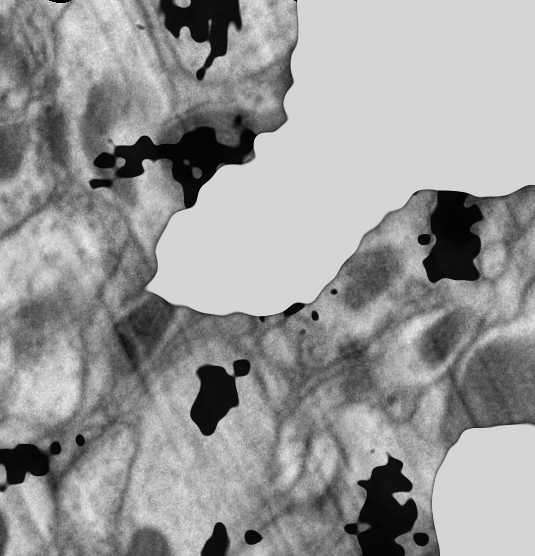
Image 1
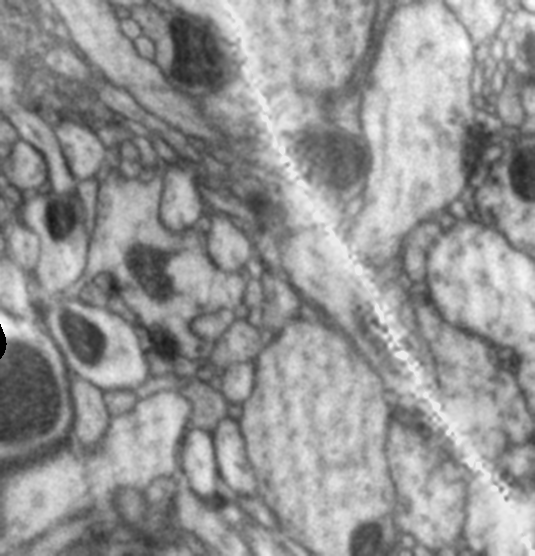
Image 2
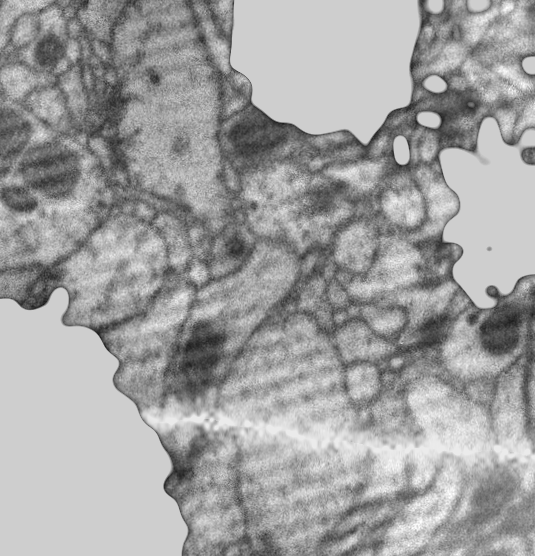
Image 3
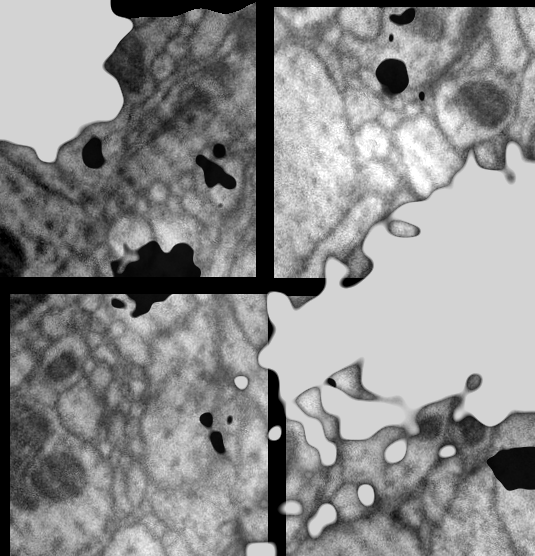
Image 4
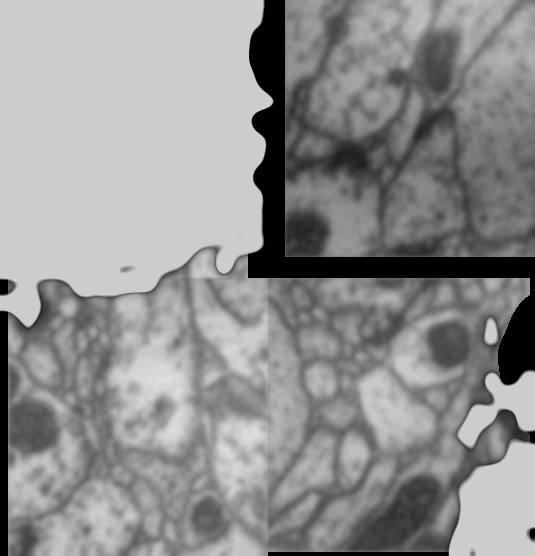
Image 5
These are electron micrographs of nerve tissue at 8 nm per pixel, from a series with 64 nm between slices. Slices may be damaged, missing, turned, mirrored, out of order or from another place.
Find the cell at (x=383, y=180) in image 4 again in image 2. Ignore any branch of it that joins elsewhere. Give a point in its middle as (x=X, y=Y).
(x=208, y=406)

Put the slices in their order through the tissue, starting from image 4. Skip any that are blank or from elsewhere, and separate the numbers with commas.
4, 5, 3, 2, 1

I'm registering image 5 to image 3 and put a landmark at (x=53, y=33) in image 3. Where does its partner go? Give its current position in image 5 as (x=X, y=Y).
(x=49, y=288)

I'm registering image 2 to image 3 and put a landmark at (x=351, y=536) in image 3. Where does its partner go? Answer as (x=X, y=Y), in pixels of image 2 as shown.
(x=284, y=539)

